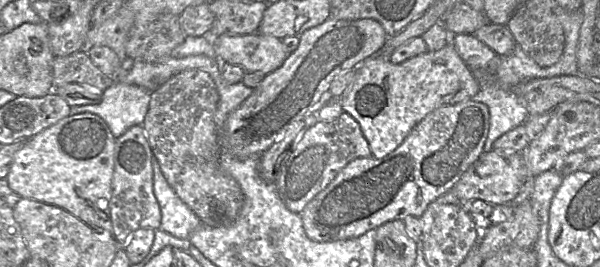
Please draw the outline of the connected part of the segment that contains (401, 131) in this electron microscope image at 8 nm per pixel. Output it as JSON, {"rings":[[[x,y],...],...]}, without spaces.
{"rings":[[[447,31],[447,44],[442,49],[426,51],[400,64],[377,54],[354,69],[354,81],[339,102],[343,111],[360,125],[375,158],[383,158],[394,151],[432,111],[470,100],[481,90],[479,82],[453,45],[454,35]]]}

